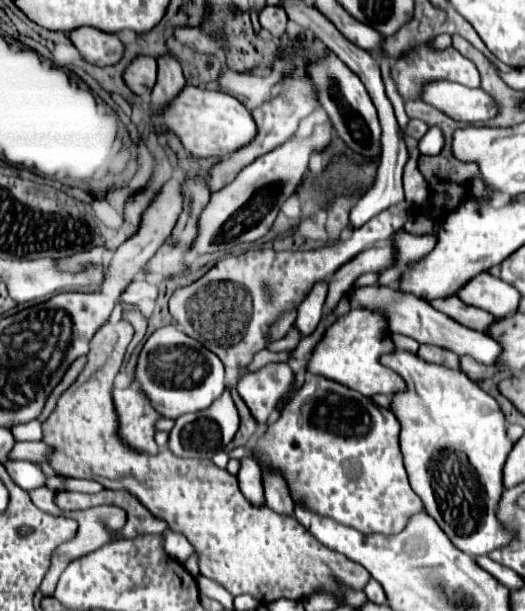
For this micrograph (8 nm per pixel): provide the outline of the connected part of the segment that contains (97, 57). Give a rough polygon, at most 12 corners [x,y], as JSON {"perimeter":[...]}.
{"perimeter":[[91,26],[71,30],[69,40],[95,66],[123,56],[117,34]]}

